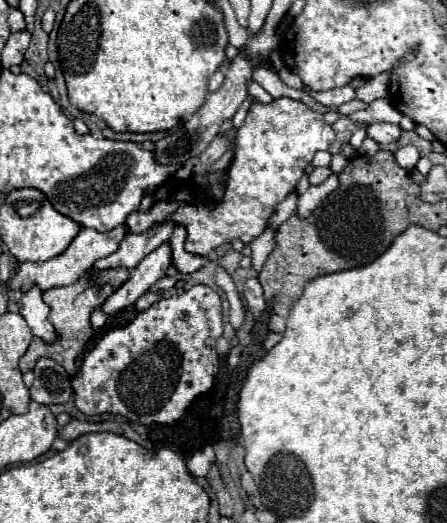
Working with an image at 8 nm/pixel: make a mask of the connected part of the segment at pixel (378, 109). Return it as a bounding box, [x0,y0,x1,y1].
[349,99,401,125]

